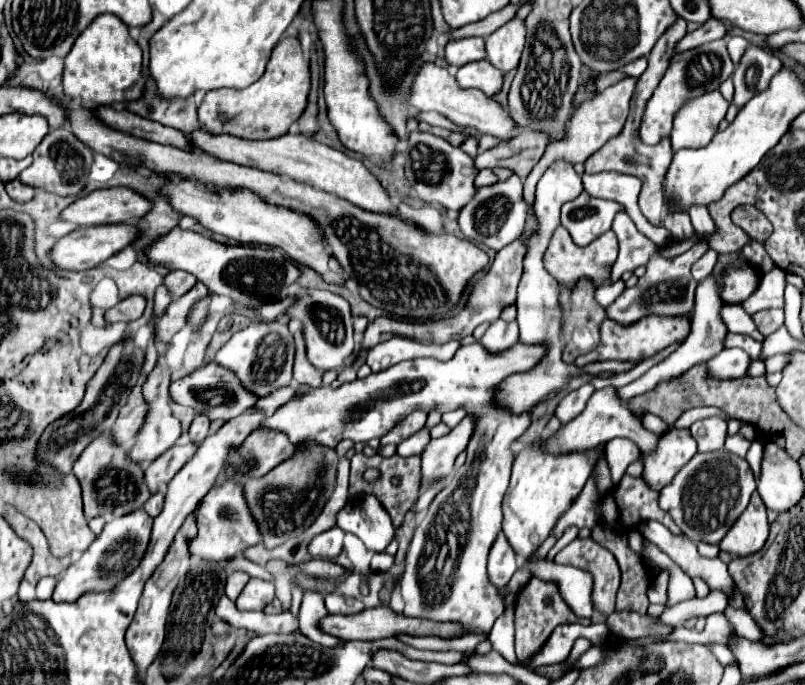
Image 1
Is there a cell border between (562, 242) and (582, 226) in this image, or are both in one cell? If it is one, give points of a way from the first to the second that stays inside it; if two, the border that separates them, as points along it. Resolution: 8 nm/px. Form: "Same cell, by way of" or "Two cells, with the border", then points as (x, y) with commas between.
Two cells, with the border (561, 224), (569, 231), (574, 243), (579, 246), (589, 245), (594, 239), (611, 230)

